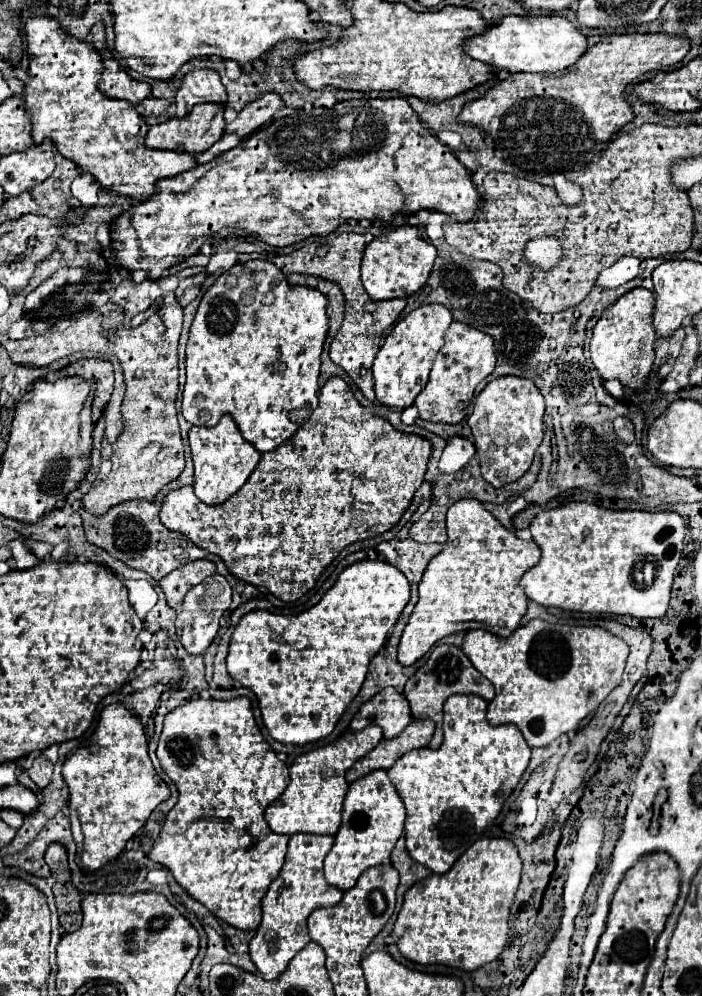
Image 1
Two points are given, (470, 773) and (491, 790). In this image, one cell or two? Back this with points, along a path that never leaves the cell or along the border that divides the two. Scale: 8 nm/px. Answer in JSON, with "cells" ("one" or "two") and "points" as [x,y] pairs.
{"cells":"one","points":[[479,768],[487,779]]}

